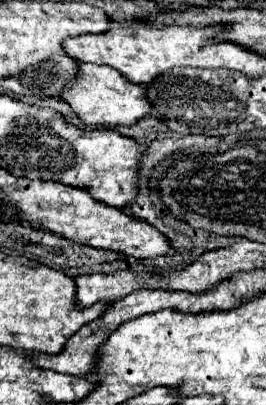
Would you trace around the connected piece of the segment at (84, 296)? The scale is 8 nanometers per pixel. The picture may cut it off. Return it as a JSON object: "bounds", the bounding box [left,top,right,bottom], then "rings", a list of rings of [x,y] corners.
{"bounds":[76,271,136,307],"rings":[[[116,271],[110,275],[96,273],[96,275],[80,275],[76,277],[76,301],[80,307],[90,307],[102,299],[118,301],[130,295],[130,287],[136,281],[136,273],[132,271]]]}

